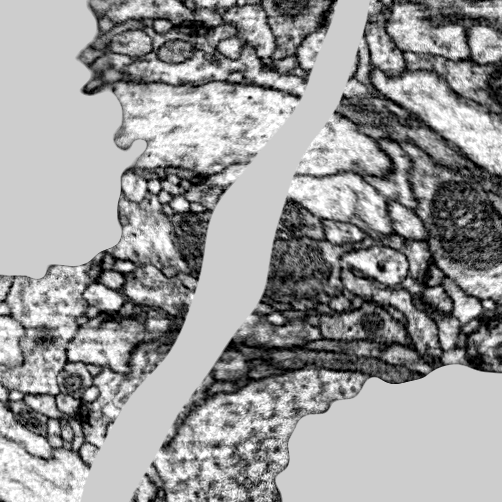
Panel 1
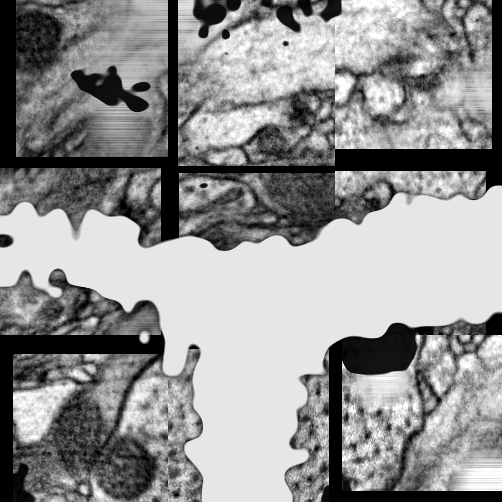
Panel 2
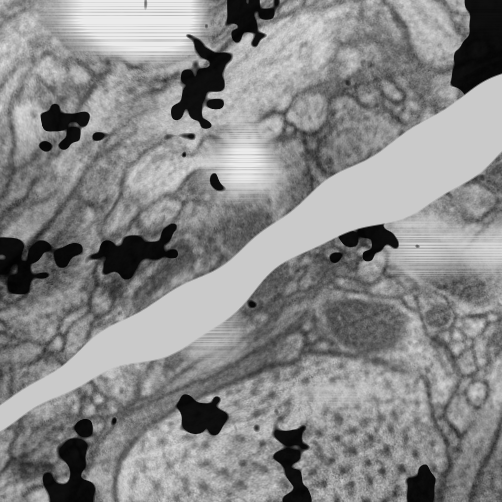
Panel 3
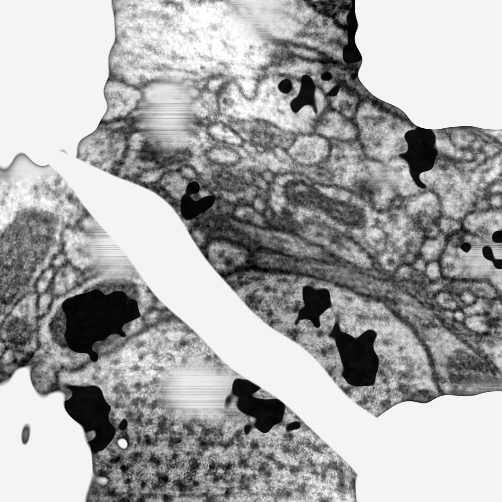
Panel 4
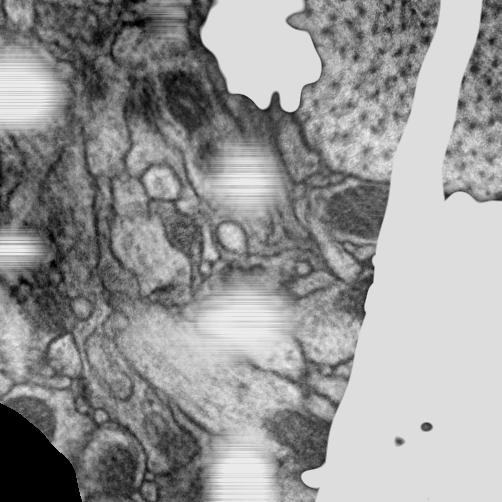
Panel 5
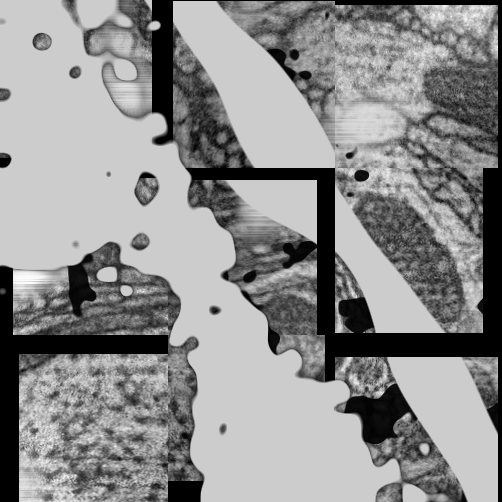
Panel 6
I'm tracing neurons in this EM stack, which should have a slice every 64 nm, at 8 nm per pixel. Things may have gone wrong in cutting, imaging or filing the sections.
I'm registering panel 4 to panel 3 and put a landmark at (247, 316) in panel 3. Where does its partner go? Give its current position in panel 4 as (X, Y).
(252, 208)

